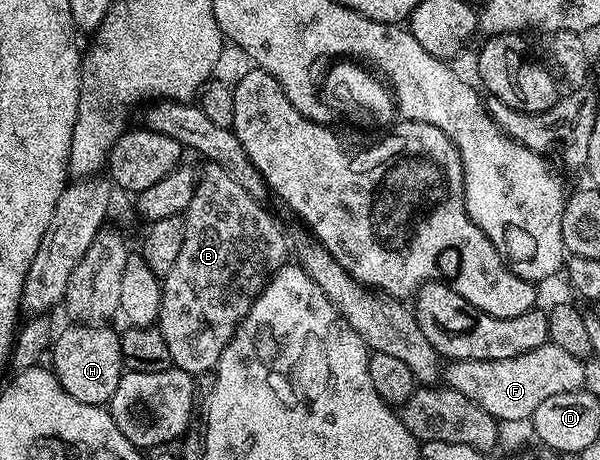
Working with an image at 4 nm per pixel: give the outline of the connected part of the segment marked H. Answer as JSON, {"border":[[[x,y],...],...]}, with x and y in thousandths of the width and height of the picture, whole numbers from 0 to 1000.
{"border":[[[113,707],[107,722],[92,730],[83,757],[83,804],[93,826],[130,872],[143,872],[150,880],[185,878],[190,846],[197,846],[197,828],[210,804],[210,783],[200,757],[198,726],[173,707],[155,715],[147,707]]]}

